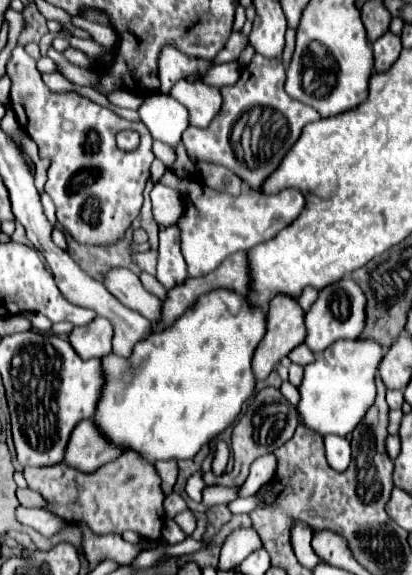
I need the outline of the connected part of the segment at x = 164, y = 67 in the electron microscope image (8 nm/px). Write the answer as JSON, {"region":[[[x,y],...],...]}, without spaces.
{"region":[[[171,46],[163,48],[163,52],[159,56],[161,94],[169,94],[169,90],[173,88],[173,84],[177,80],[187,78],[187,76],[199,76],[199,78],[203,78],[211,66],[213,64],[209,60],[183,56],[179,50],[175,50]]]}

